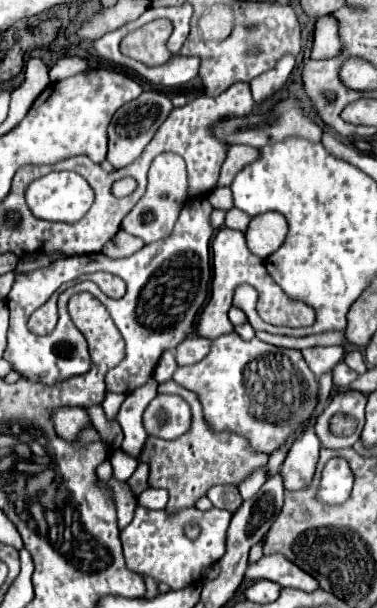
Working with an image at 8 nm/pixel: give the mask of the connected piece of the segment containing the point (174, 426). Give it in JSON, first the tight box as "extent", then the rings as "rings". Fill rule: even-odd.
{"extent":[144,395,190,439],"rings":[[[156,395],[144,411],[144,429],[152,437],[160,439],[178,439],[190,429],[190,407],[178,395]],[[164,409],[168,413],[168,421],[164,425],[158,423],[156,413]]]}

